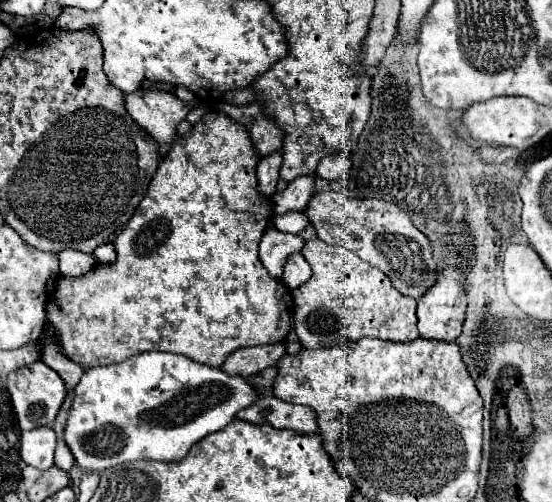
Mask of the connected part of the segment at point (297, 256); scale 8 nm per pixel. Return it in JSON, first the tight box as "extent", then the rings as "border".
{"extent":[283,253,311,289],"border":[[[293,253],[289,255],[287,263],[283,265],[283,283],[289,287],[289,289],[297,289],[299,285],[303,285],[307,279],[311,277],[311,267],[309,263],[305,261],[305,257],[301,253]]]}

